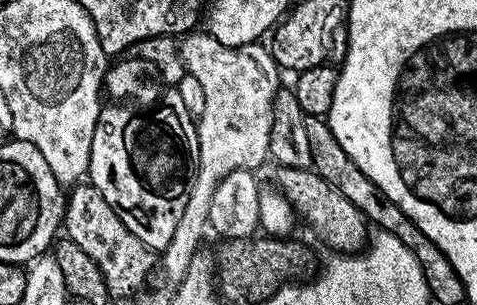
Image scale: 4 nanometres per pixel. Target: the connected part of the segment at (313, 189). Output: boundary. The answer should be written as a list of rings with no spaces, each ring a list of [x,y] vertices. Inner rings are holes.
[[[281,166],[275,170],[275,184],[283,196],[298,214],[299,220],[305,221],[326,244],[329,250],[337,254],[359,253],[365,248],[370,237],[370,222],[344,195],[337,192],[332,185],[326,183],[315,170],[302,168],[286,168]]]

